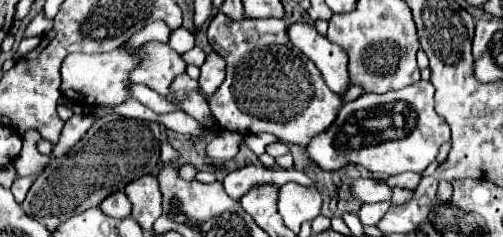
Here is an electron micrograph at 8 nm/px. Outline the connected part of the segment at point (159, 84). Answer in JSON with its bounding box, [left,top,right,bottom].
[130,41,186,95]

